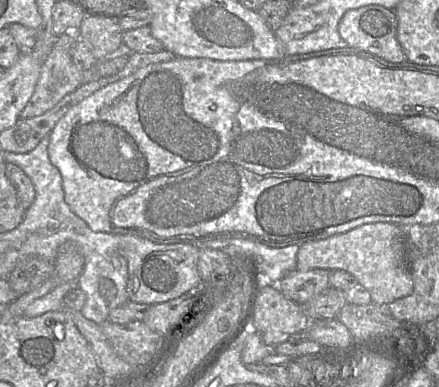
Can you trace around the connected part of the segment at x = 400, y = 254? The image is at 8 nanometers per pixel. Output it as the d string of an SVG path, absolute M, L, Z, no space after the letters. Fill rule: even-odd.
M368 223L345 233L300 245L296 270L312 269L343 270L350 273L370 293L372 303L377 306L409 296L413 290L403 228L394 223Z

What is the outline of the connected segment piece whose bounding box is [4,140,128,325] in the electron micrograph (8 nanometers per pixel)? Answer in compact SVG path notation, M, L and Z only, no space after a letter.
M45 140L44 142L40 141L32 151L27 153L4 152L5 161L19 166L31 179L36 191L35 199L29 207L37 216L37 233L31 235L35 236L36 250L25 253L23 256L40 255L54 264L58 248L65 242L73 242L85 258L84 269L78 278L78 286L86 294L86 302L80 312L86 319L101 325L108 320L109 314L113 309L122 306L128 301L128 264L122 255L122 234L94 232L69 208L64 200L61 174L49 159L48 145L49 140Z

